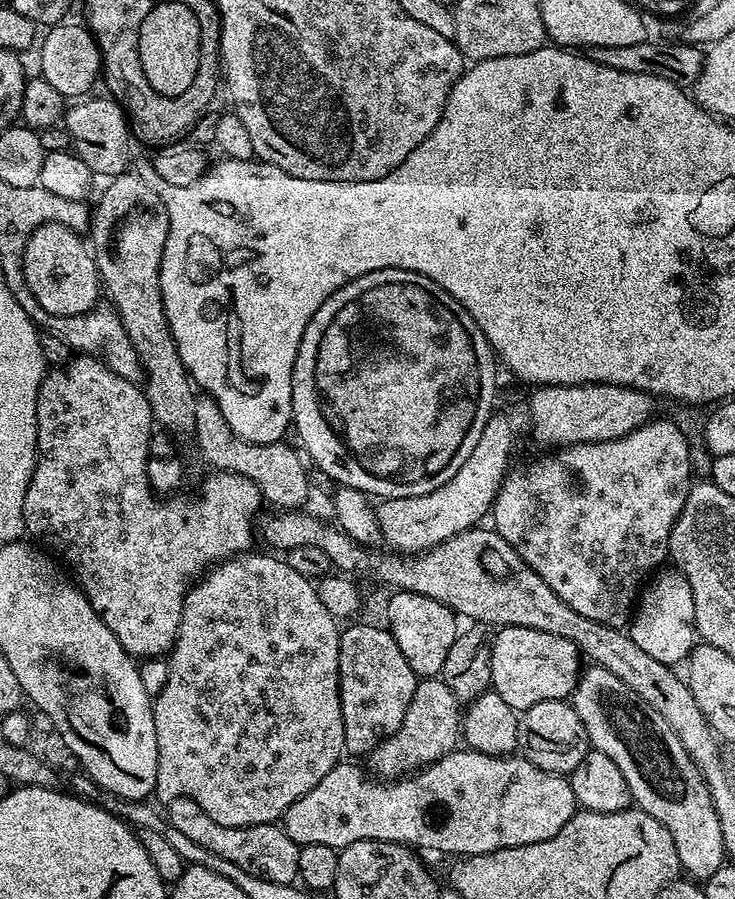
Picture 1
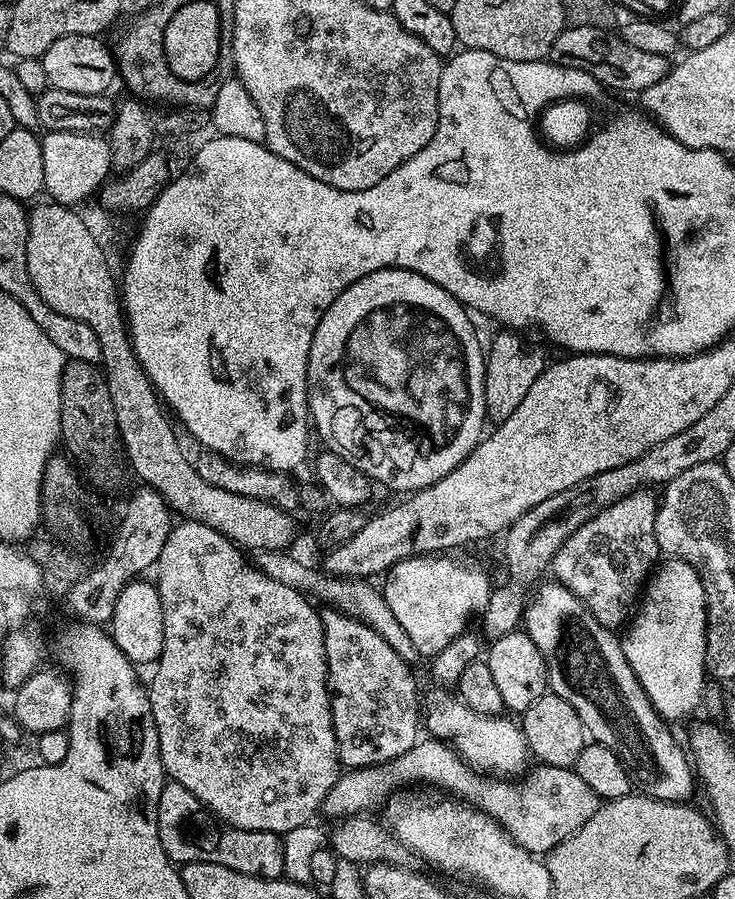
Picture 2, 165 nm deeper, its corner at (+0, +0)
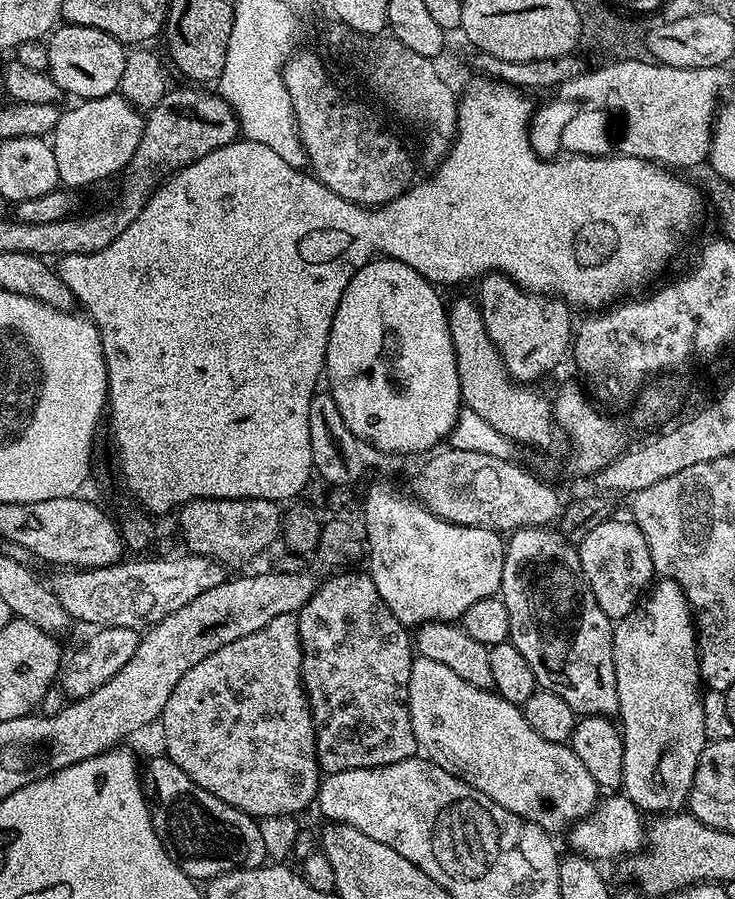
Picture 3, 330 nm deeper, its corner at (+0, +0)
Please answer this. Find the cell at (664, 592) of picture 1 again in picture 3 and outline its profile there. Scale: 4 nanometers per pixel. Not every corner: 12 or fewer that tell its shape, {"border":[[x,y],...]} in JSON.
{"border":[[695,624],[613,627],[624,794],[679,811],[708,743]]}

